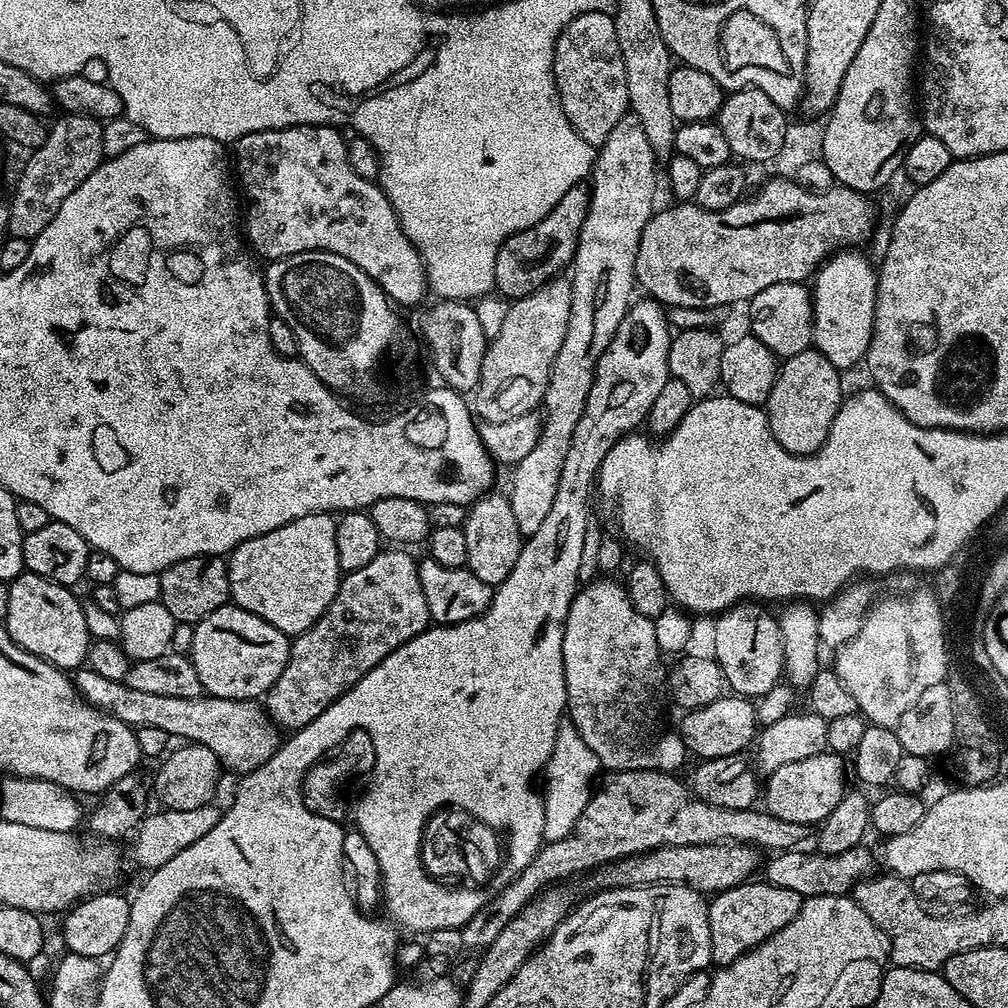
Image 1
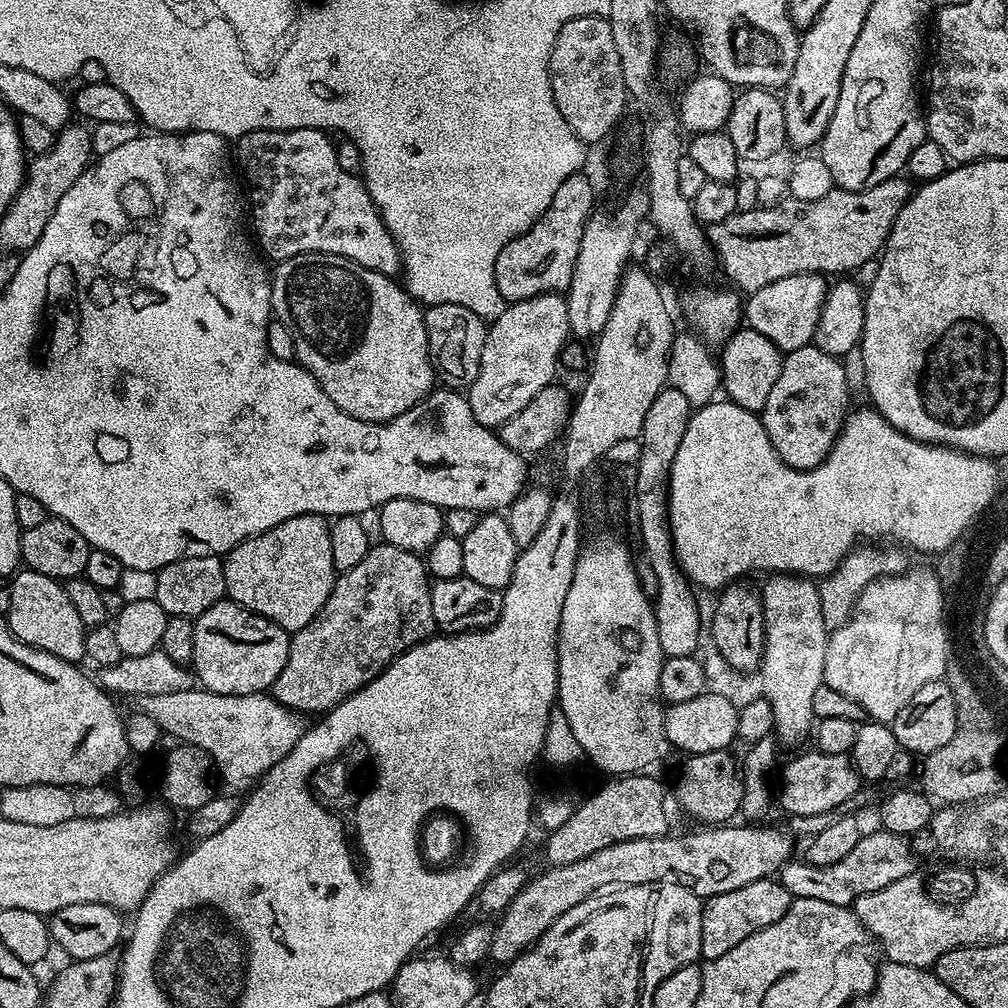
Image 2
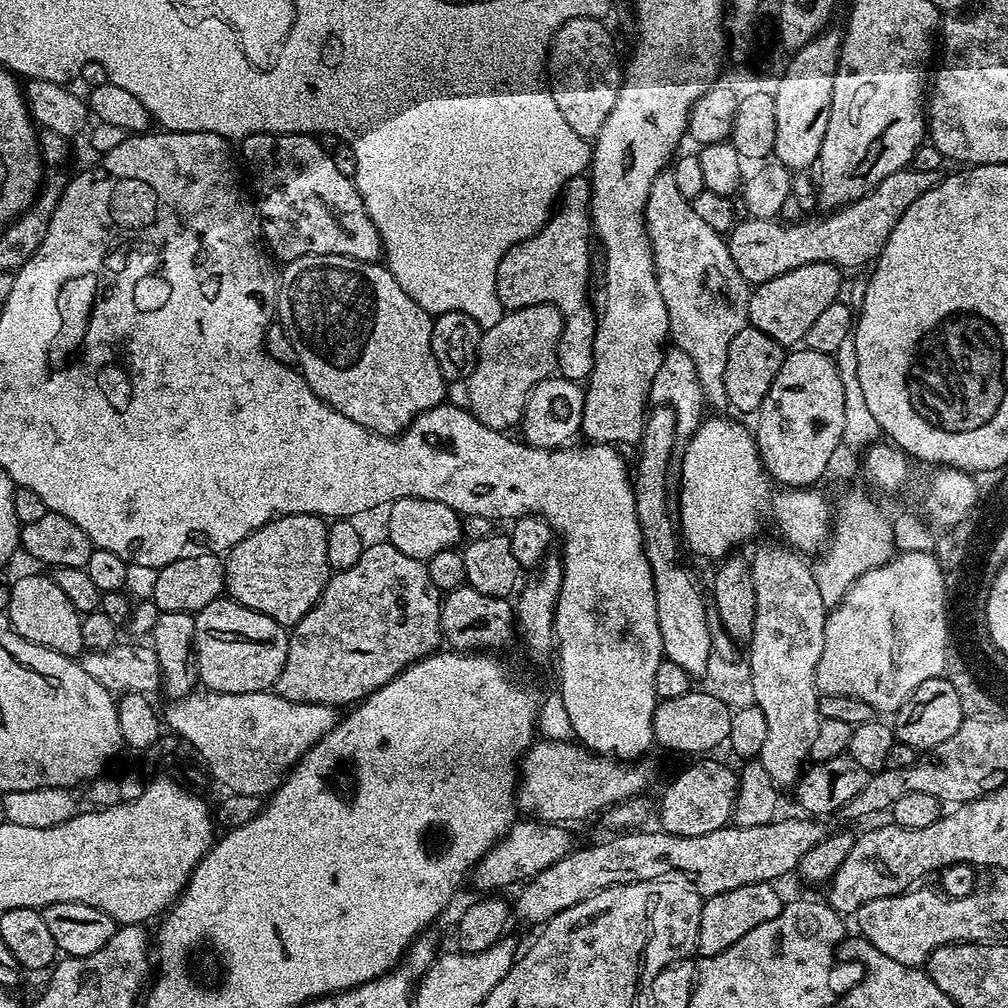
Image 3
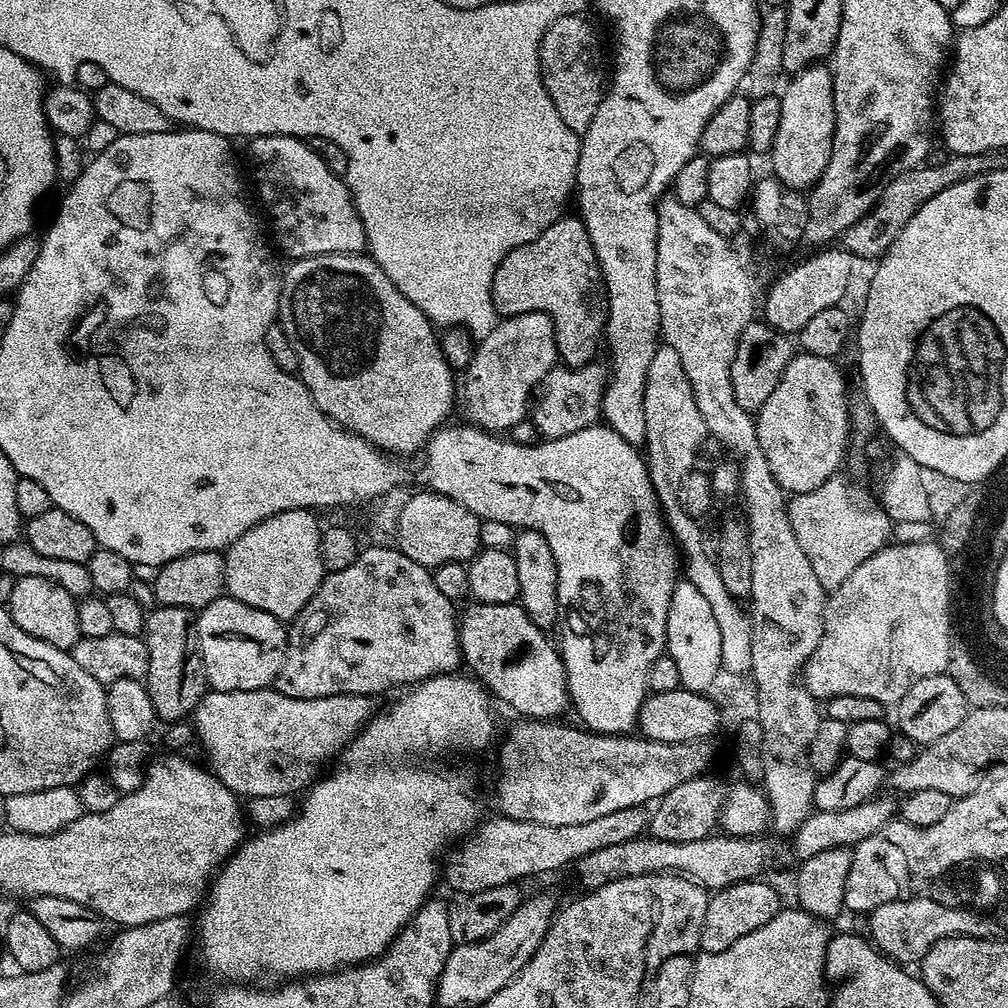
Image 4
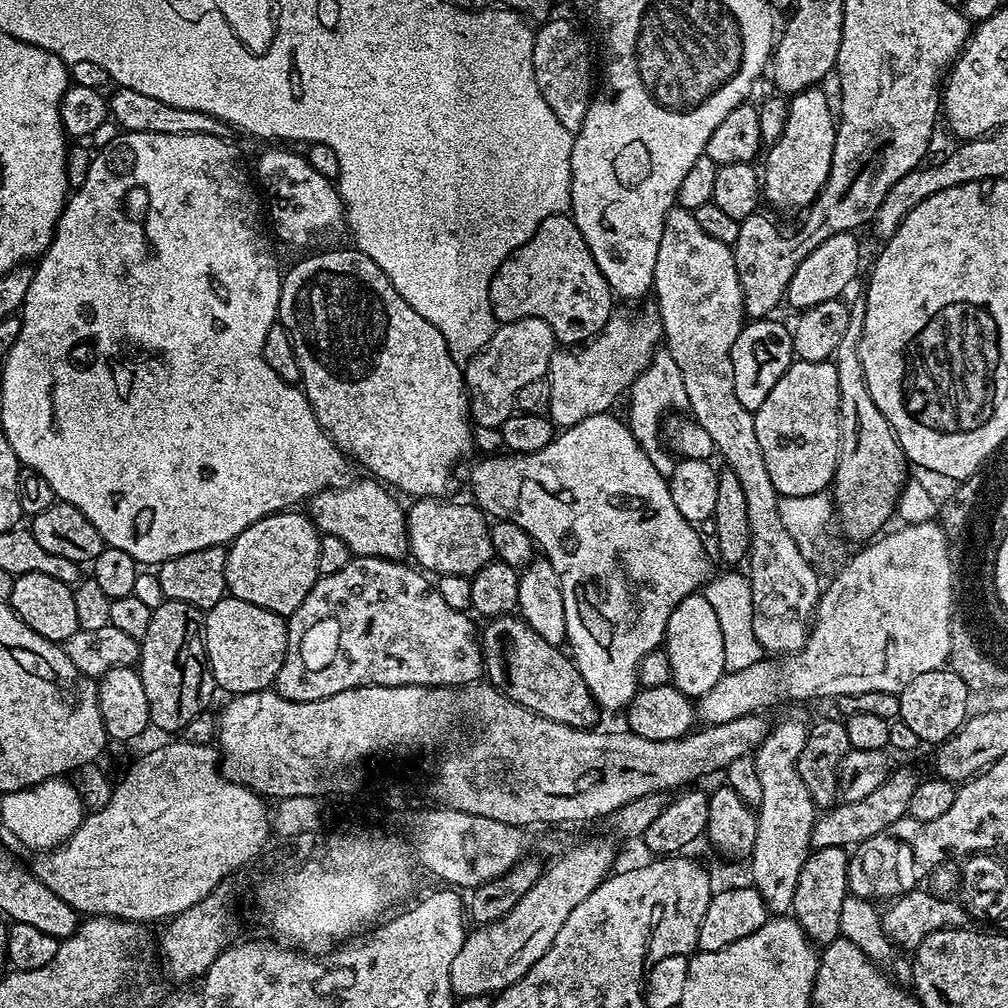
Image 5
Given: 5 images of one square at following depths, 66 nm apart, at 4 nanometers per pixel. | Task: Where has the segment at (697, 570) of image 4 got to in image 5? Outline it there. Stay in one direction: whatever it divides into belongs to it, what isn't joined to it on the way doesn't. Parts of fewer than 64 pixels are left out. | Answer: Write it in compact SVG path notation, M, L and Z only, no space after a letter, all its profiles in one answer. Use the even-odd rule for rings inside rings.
M666 348L656 350L647 369L640 372L629 388L629 398L628 416L626 415L628 428L642 446L643 452L653 463L654 468L664 477L669 478L677 461L663 443L662 423L668 413L685 411L689 404L689 398L686 395L686 386L683 385L682 372L675 365L674 358Z

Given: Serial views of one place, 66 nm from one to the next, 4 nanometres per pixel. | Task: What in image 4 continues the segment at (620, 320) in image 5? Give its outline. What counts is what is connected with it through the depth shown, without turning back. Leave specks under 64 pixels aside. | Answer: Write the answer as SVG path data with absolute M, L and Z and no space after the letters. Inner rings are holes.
M588 362L585 368L563 368L557 366L548 371L542 381L544 393L540 396L540 405L531 413L532 425L543 439L557 440L566 434L574 434L583 428L597 423L600 416L600 403L604 397L604 386L609 373L600 364Z

